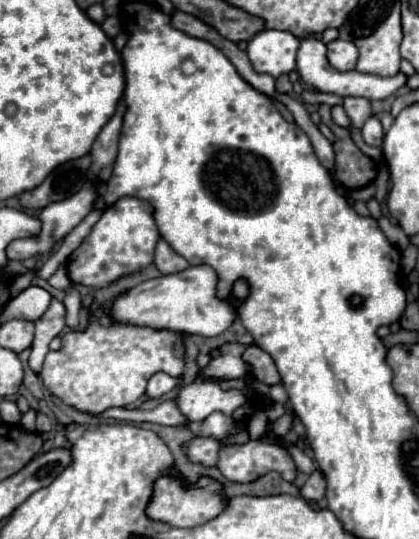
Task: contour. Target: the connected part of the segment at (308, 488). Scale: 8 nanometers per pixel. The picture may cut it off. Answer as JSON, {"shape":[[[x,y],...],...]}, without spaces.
{"shape":[[[316,470],[314,474],[310,474],[308,482],[302,486],[300,496],[306,500],[312,500],[312,502],[318,502],[324,498],[324,492],[326,492],[326,480],[324,480],[322,472]]]}

